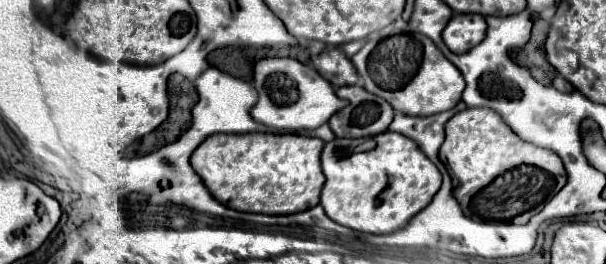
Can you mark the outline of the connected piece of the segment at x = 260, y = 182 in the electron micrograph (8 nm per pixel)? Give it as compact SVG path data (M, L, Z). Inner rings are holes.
M247 133L247 135L209 135L191 155L191 165L195 173L203 179L209 193L223 205L245 211L245 213L265 213L265 215L291 215L319 205L319 195L323 189L321 173L321 149L323 141L317 137L297 135L297 133Z

